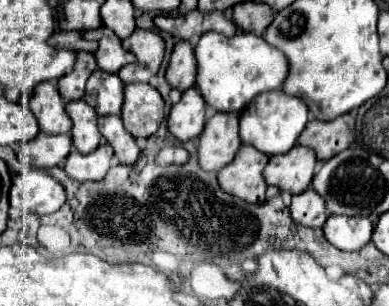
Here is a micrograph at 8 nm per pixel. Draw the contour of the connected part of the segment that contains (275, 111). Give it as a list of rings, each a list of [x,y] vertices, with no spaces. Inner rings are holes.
[[[274,90],[274,92],[264,92],[262,96],[256,96],[246,110],[240,116],[240,136],[244,144],[254,144],[260,152],[268,156],[284,154],[296,146],[296,140],[300,132],[304,130],[308,122],[308,106],[304,100],[296,96],[284,94],[284,90]]]

